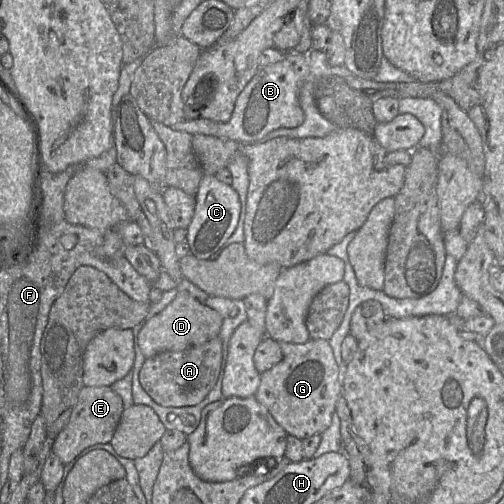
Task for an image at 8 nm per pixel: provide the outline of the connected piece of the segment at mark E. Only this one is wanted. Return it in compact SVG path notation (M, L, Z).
M84 387L78 396L67 426L54 438L52 452L64 465L67 465L86 448L110 443L123 411L123 401L111 387Z

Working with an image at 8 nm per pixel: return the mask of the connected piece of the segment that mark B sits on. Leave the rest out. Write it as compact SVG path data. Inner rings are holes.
M304 53L285 56L279 62L259 67L236 99L233 113L227 122L209 119L185 120L173 125L175 131L213 135L228 138L244 144L253 144L278 128L296 128L304 121L304 112L298 102L299 83L309 73L309 58Z

